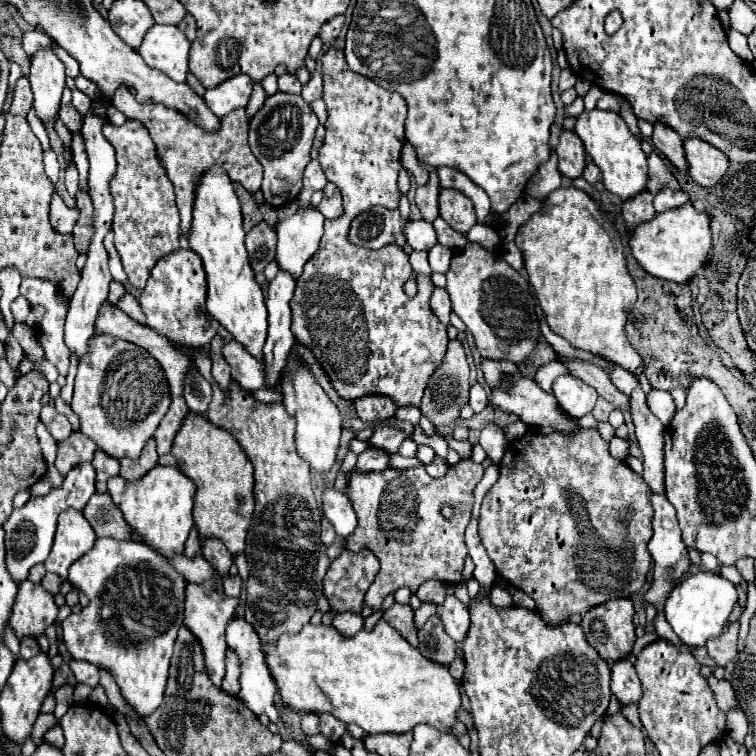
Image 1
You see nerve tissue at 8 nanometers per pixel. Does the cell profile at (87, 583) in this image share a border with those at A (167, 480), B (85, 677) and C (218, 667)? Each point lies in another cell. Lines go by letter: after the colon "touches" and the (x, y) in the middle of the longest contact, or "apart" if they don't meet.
A: touches (156, 551)
B: touches (88, 662)
C: touches (183, 604)

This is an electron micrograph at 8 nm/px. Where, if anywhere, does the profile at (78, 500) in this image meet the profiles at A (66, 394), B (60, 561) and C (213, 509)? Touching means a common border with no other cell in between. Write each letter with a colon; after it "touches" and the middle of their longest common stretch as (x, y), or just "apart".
A: apart
B: touches (56, 527)
C: apart

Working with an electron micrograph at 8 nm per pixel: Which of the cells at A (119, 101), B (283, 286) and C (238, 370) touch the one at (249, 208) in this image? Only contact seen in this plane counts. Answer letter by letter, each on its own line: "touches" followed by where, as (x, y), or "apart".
A: touches (244, 187)
B: apart
C: apart

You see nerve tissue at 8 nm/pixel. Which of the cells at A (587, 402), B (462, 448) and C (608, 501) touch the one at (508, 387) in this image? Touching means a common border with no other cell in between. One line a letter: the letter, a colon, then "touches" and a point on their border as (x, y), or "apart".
A: touches (556, 401)
B: apart
C: touches (565, 434)

